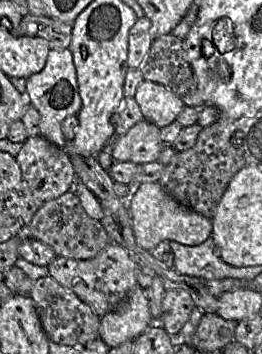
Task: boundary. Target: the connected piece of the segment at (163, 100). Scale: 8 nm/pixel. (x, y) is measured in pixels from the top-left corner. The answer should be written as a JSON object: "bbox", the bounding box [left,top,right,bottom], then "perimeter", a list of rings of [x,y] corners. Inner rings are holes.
{"bbox":[134,80,185,128],"perimeter":[[[143,80],[134,96],[143,118],[158,128],[176,120],[185,106],[169,89],[160,83]]]}

